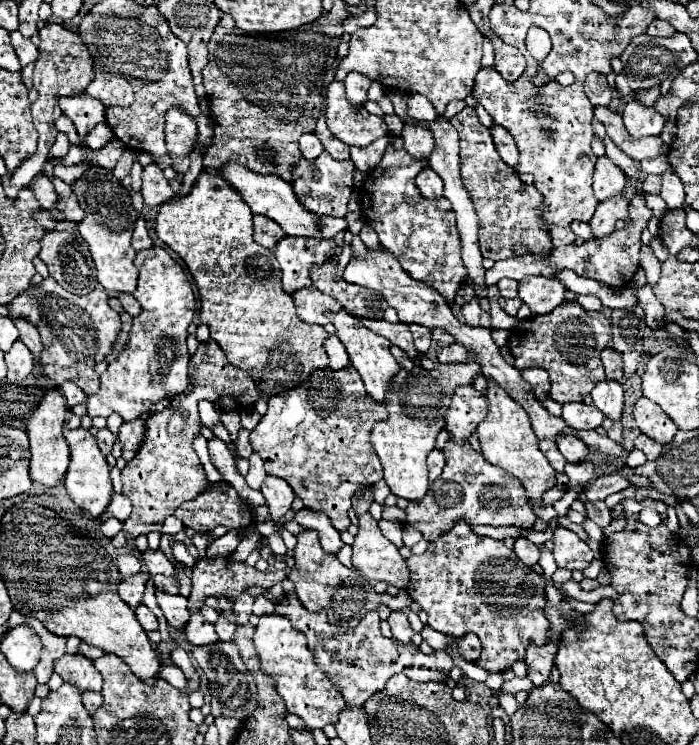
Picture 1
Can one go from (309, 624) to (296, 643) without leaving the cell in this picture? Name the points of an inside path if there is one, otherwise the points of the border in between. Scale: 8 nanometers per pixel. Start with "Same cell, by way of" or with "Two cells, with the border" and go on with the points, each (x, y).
Two cells, with the border (274, 612), (277, 615), (287, 617), (305, 635), (316, 664), (332, 681), (332, 684), (336, 686), (339, 693), (343, 695), (346, 706)

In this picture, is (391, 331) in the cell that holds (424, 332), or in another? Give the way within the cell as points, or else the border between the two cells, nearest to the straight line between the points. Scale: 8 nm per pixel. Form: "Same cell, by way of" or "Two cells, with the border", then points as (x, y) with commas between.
Two cells, with the border (409, 324), (409, 330), (412, 333), (414, 345), (416, 349), (420, 352), (420, 354)

